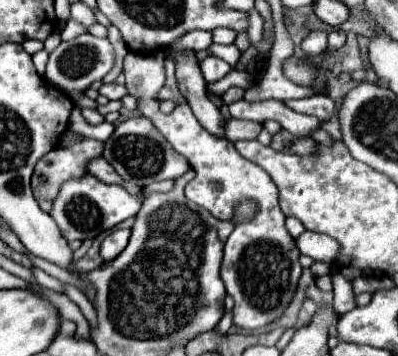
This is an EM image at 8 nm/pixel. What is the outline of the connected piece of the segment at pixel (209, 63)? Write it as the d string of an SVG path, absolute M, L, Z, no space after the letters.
M207 57L201 63L201 73L205 77L207 83L215 83L219 79L223 79L227 73L231 71L231 65L225 63L223 59L215 59L215 57Z

